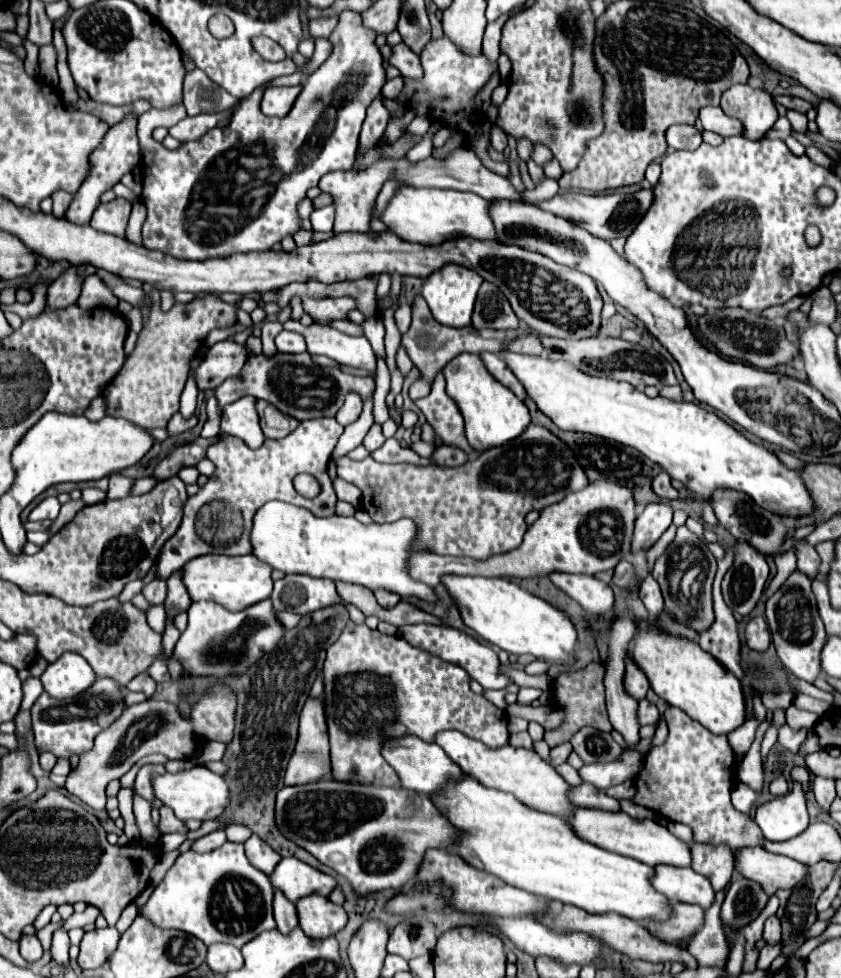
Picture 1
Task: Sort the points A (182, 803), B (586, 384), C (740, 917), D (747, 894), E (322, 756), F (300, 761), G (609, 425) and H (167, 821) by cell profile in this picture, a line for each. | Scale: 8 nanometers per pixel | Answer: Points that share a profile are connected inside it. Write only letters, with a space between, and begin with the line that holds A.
A
B G
C D
E F
H

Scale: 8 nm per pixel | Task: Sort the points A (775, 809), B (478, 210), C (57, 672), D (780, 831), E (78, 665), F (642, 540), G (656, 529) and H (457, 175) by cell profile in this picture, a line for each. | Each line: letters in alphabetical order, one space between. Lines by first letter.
A D
B
C E
F G
H

